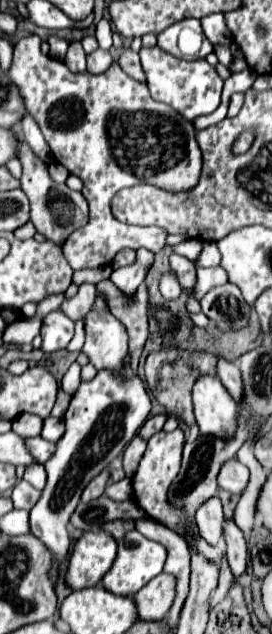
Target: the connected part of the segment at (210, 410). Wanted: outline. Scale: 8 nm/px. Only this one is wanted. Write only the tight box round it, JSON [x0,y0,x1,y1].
[192,375,238,437]

